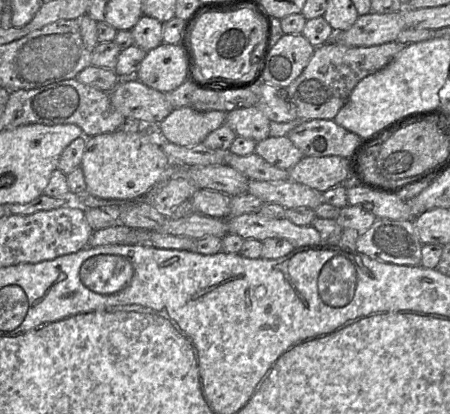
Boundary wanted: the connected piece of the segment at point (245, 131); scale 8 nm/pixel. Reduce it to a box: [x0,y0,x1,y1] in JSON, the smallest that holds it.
[226,106,270,142]

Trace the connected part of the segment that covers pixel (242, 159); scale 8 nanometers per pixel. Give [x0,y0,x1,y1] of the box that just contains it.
[224,151,289,182]

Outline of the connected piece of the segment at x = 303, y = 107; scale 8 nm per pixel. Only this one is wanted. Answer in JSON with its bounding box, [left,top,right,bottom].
[286,41,408,121]

